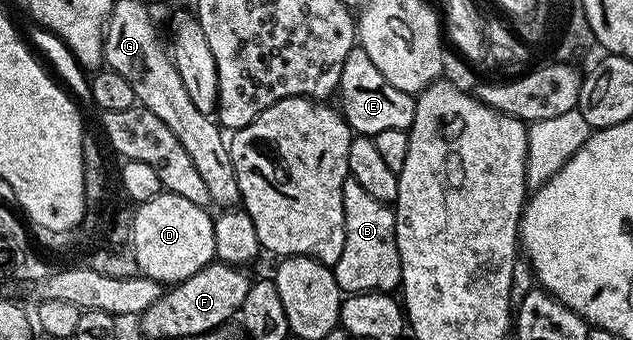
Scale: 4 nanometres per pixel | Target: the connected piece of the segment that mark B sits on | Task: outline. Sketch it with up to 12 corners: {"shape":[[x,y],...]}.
{"shape":[[350,176],[344,295],[400,289],[395,212]]}

